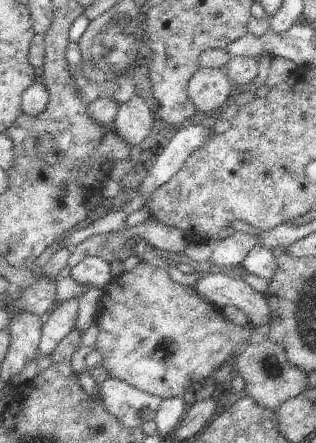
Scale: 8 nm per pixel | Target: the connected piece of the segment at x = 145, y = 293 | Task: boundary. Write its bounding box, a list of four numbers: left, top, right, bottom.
[95,261,255,400]

